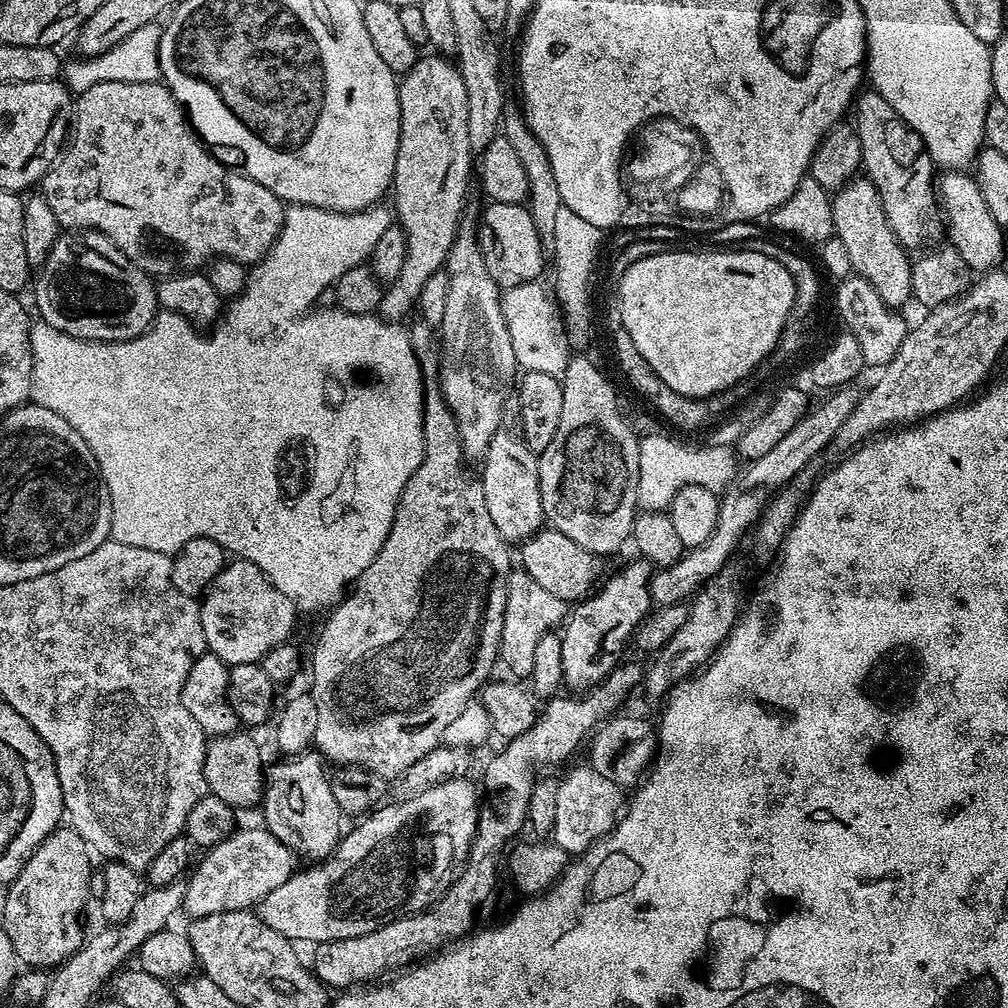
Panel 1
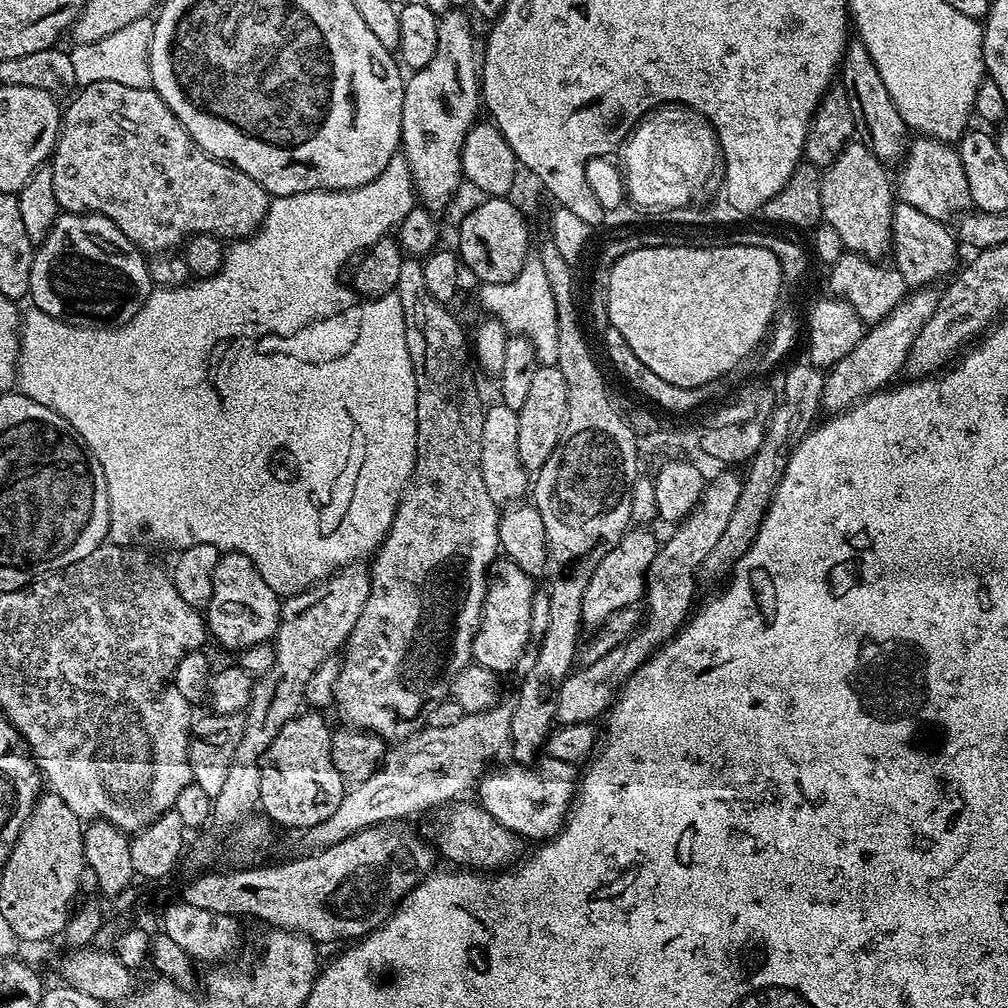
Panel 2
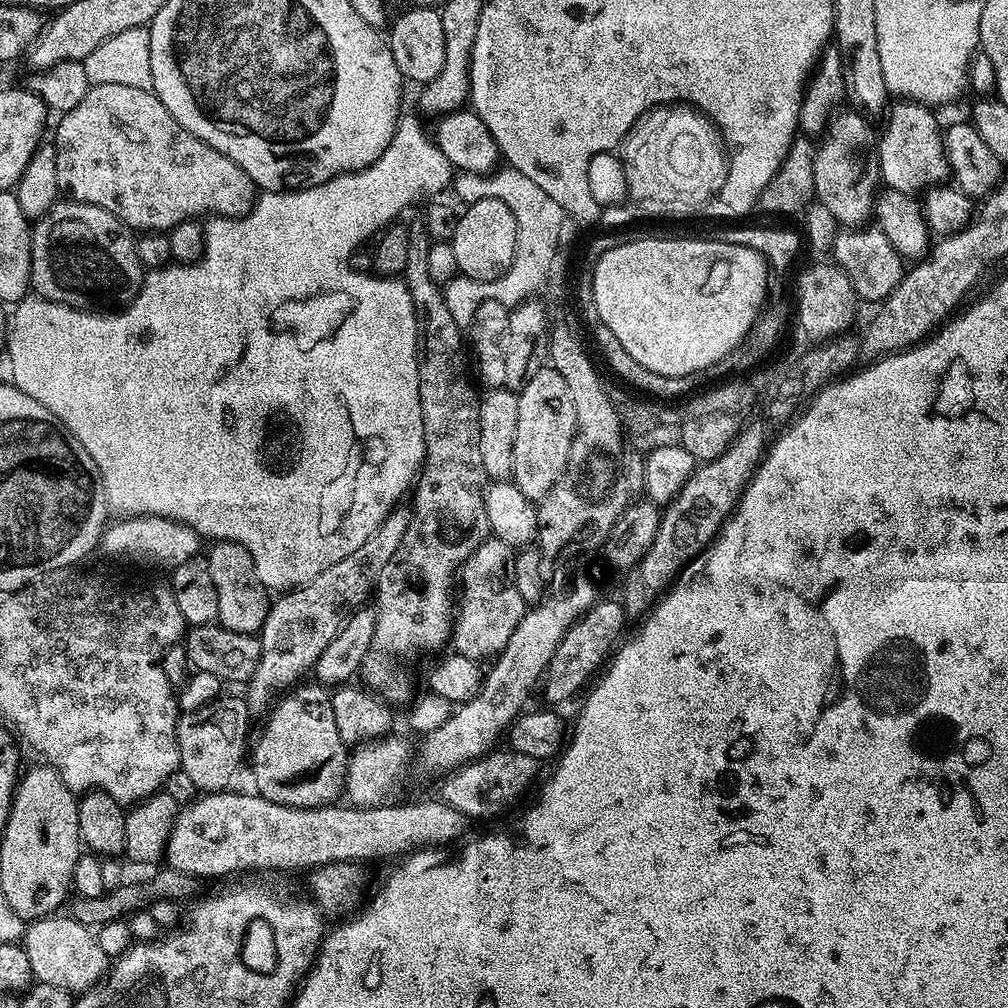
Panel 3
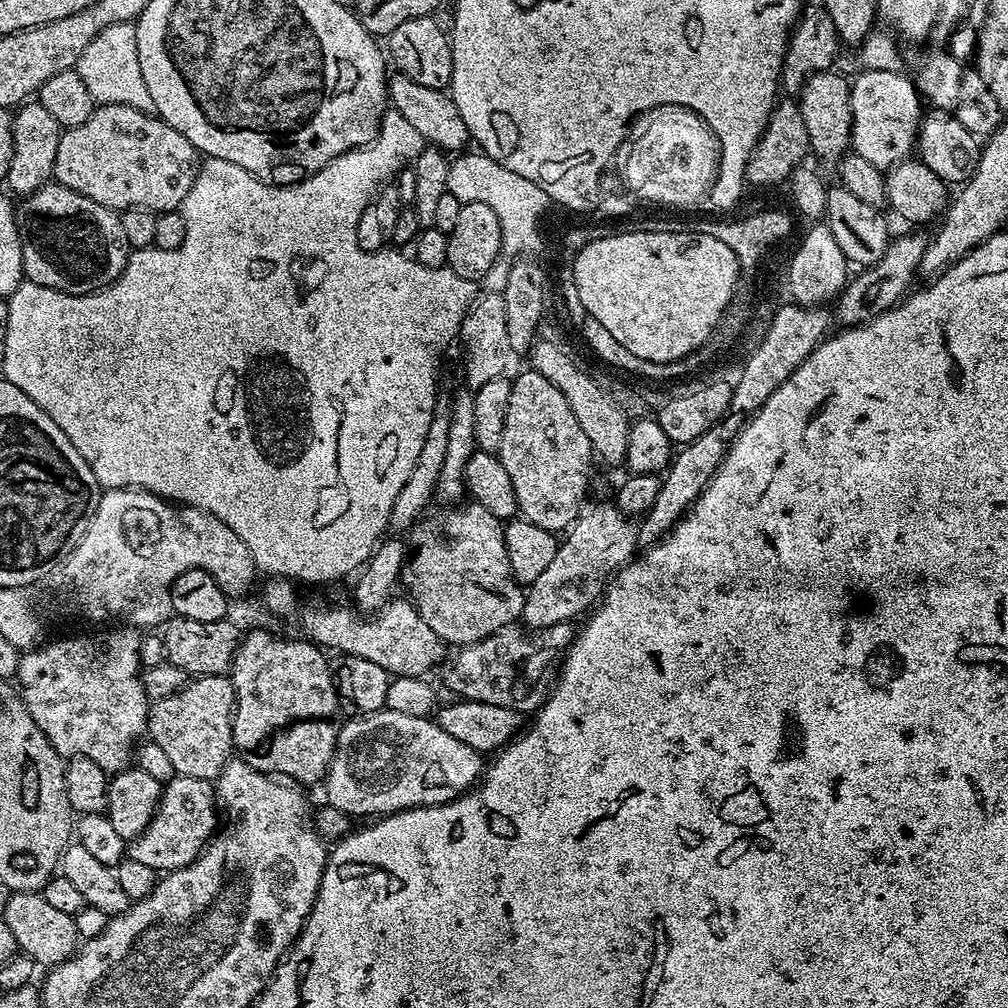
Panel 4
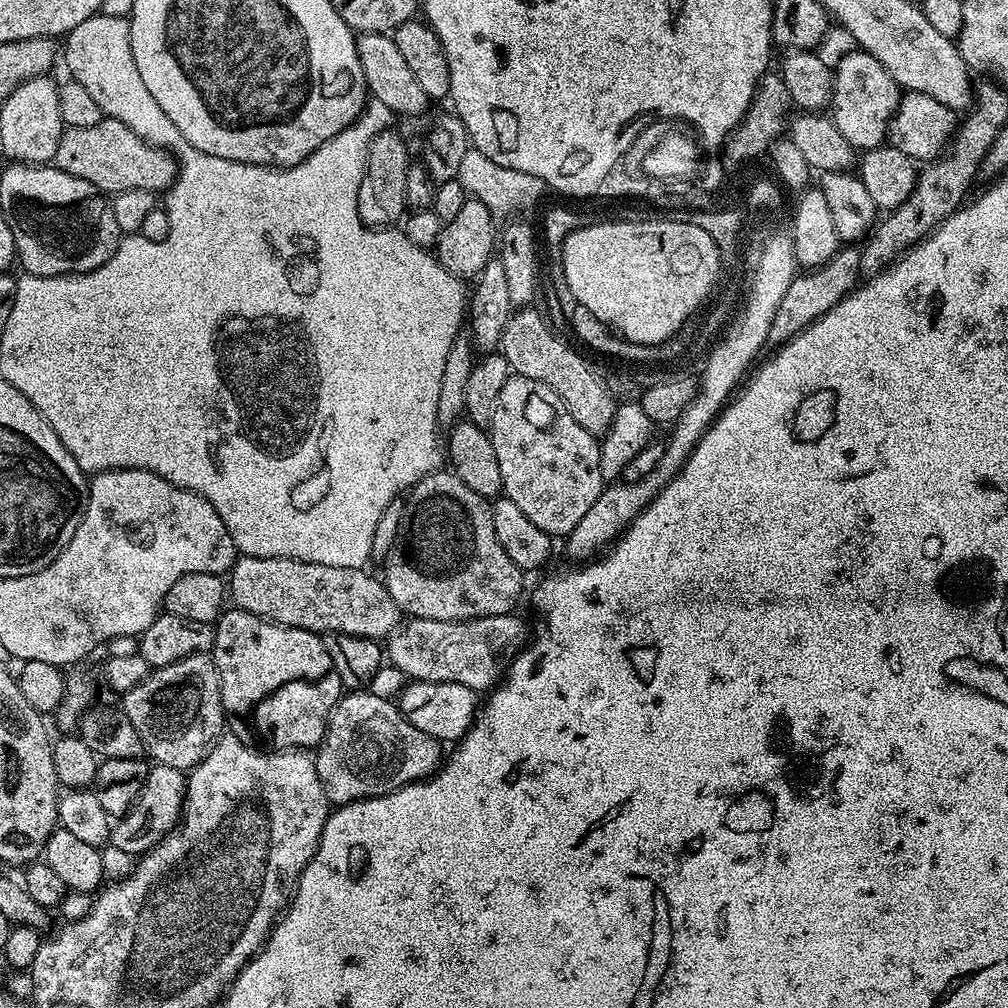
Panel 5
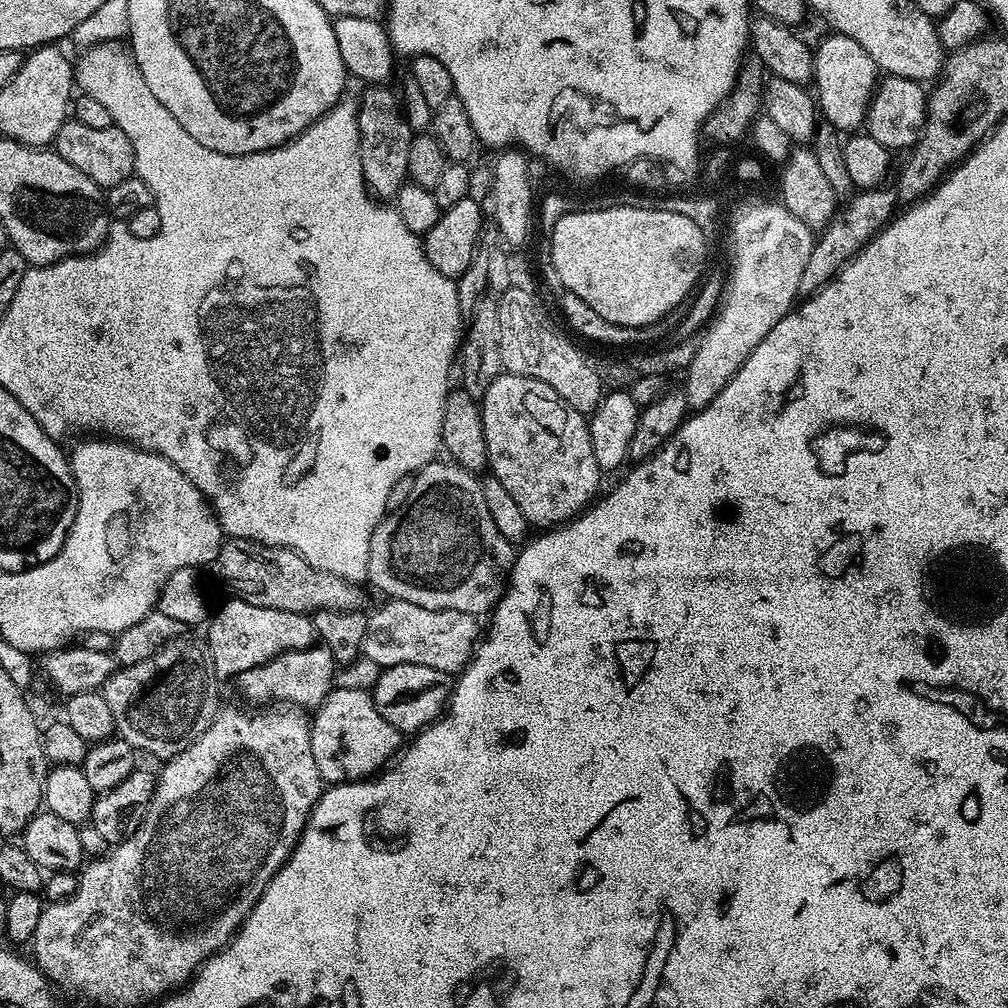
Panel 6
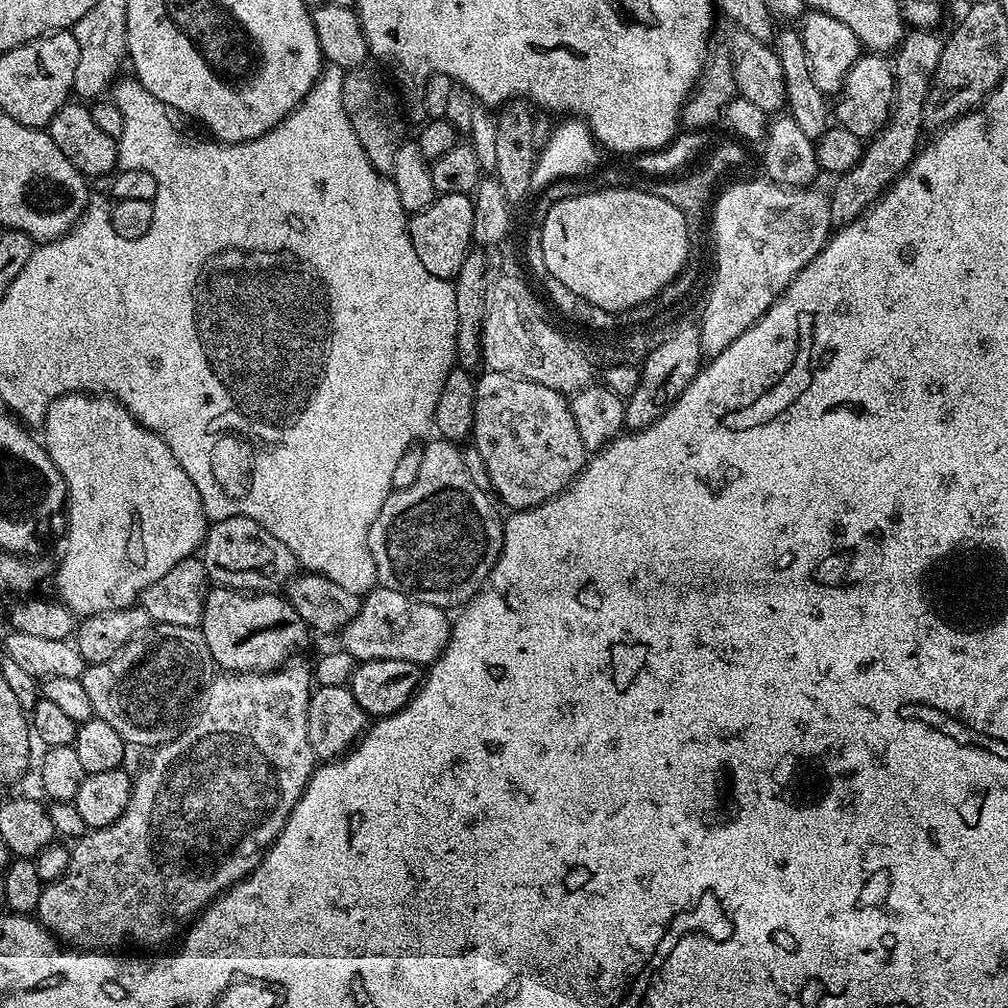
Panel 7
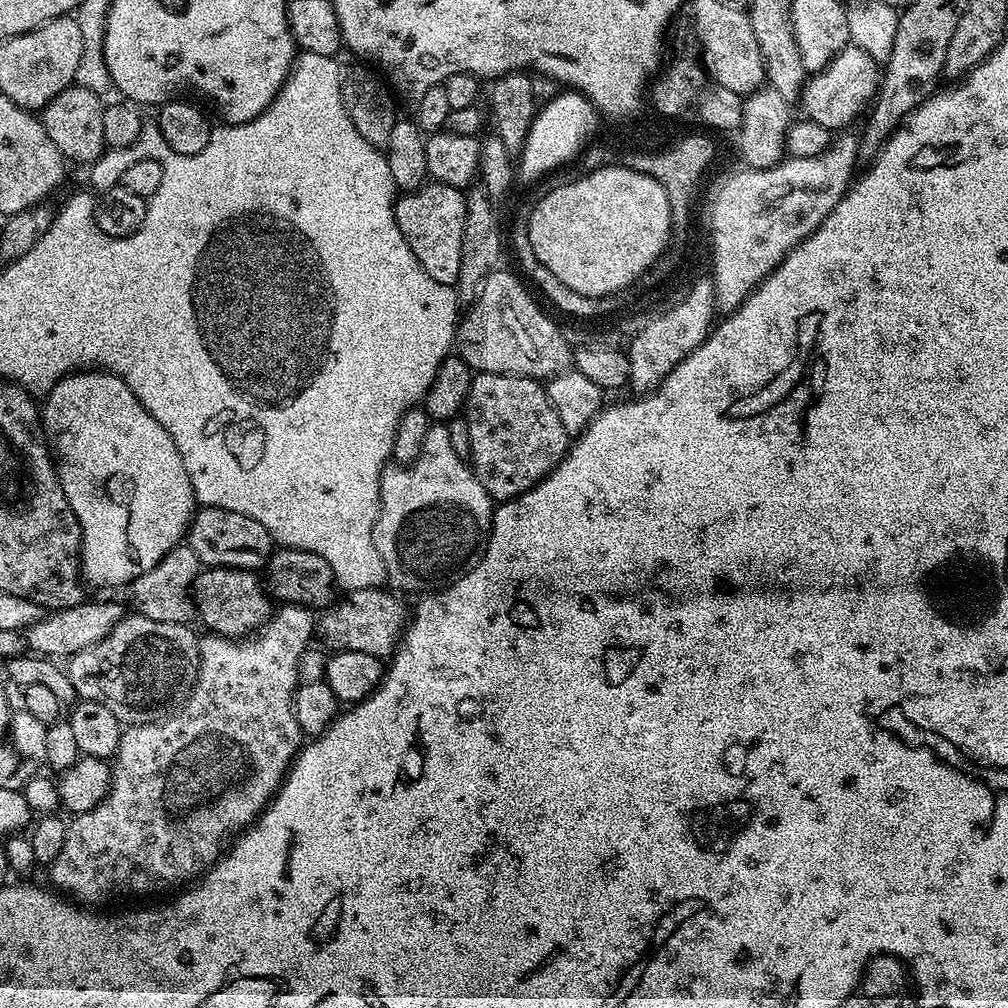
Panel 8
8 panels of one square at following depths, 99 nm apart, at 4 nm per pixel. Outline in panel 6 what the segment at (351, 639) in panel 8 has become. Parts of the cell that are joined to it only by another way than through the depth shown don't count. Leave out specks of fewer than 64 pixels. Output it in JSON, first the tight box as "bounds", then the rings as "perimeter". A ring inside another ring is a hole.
{"bounds":[362,599,482,674],"perimeter":[[[389,599],[376,613],[368,616],[362,645],[362,656],[381,669],[413,664],[431,666],[449,674],[463,672],[482,636],[482,624],[477,617],[458,610],[426,610],[414,602]]]}

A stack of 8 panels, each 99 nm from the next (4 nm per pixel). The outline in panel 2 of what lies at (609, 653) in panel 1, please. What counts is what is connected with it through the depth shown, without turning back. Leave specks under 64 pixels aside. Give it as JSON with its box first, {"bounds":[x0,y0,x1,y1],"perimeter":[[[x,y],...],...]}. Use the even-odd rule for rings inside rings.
{"bounds":[582,526,658,626],"perimeter":[[[644,526],[631,529],[615,546],[589,571],[588,584],[582,594],[582,621],[585,625],[599,626],[618,610],[636,606],[646,596],[646,573],[650,562],[654,562],[658,539]]]}

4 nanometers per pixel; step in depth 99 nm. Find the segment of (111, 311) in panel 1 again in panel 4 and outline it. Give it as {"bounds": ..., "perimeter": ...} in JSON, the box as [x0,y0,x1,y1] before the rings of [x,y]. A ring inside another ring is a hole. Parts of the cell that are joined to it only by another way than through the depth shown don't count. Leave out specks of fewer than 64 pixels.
{"bounds":[15,182,130,296],"perimeter":[[[55,182],[23,197],[15,209],[27,283],[81,296],[112,284],[124,273],[130,249],[113,209]]]}

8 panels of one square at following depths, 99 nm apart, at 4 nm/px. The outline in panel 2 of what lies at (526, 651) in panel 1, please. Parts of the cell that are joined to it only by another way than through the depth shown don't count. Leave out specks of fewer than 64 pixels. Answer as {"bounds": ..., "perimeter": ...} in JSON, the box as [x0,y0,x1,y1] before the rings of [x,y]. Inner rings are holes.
{"bounds":[472,558,533,674],"perimeter":[[[498,558],[488,570],[488,589],[480,615],[480,629],[472,643],[472,659],[486,670],[503,674],[520,660],[524,647],[530,644],[531,600],[533,579],[514,561]]]}

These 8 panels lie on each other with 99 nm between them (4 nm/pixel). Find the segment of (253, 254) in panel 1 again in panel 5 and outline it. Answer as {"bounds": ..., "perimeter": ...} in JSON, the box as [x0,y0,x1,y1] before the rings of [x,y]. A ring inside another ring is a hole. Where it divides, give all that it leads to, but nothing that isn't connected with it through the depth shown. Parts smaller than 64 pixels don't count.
{"bounds":[54,119,178,194],"perimeter":[[[102,119],[98,126],[65,127],[54,161],[55,167],[90,182],[104,194],[122,190],[150,190],[157,194],[176,181],[178,161],[167,148],[148,144],[120,120]]]}

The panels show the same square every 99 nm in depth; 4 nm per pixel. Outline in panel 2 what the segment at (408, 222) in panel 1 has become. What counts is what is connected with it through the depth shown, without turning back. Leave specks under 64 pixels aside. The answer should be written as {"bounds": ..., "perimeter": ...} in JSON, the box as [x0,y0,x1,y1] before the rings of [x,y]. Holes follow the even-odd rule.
{"bounds":[400,10,482,210],"perimeter":[[[449,10],[439,17],[438,50],[434,50],[434,58],[430,58],[426,66],[415,69],[407,77],[402,98],[400,123],[402,155],[410,166],[412,183],[416,185],[419,203],[429,210],[446,207],[448,199],[455,194],[456,187],[462,184],[460,147],[473,124],[477,123],[476,107],[479,109],[482,104],[478,79],[478,40],[476,44],[475,38],[472,37],[472,24],[468,21],[469,13],[456,11]]]}

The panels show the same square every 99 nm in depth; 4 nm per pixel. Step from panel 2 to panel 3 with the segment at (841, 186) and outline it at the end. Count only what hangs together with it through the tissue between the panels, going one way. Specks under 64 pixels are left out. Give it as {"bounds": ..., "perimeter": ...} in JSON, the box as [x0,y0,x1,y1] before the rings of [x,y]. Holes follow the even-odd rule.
{"bounds":[812,110,874,226],"perimeter":[[[855,110],[847,111],[837,111],[831,117],[826,128],[827,135],[819,141],[821,144],[815,149],[812,157],[814,196],[819,204],[830,210],[830,214],[834,214],[837,225],[864,226],[869,223],[867,220],[870,220],[874,212],[872,180],[868,177],[868,164],[863,160],[864,135],[868,132],[869,121]]]}

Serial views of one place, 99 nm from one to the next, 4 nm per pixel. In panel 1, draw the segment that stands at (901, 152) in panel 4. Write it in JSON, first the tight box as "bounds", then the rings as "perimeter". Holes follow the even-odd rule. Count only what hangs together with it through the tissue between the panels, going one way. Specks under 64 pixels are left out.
{"bounds":[938,170,1005,274],"perimeter":[[[948,170],[938,180],[938,199],[942,215],[946,221],[946,236],[951,247],[962,254],[962,262],[973,273],[983,274],[1001,267],[1004,256],[1005,229],[994,222],[990,210],[986,210],[986,201],[982,199],[982,190],[971,175],[960,170]]]}

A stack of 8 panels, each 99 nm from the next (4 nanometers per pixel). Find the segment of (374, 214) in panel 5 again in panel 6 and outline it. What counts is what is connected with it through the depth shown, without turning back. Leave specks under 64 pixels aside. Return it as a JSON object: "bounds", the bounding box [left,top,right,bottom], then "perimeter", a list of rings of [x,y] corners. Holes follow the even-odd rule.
{"bounds":[356,85,414,202],"perimeter":[[[381,85],[367,87],[363,96],[360,96],[360,110],[356,117],[364,184],[370,196],[384,202],[395,199],[401,186],[407,181],[410,142],[414,135],[414,128],[399,113],[398,102],[387,88]]]}

